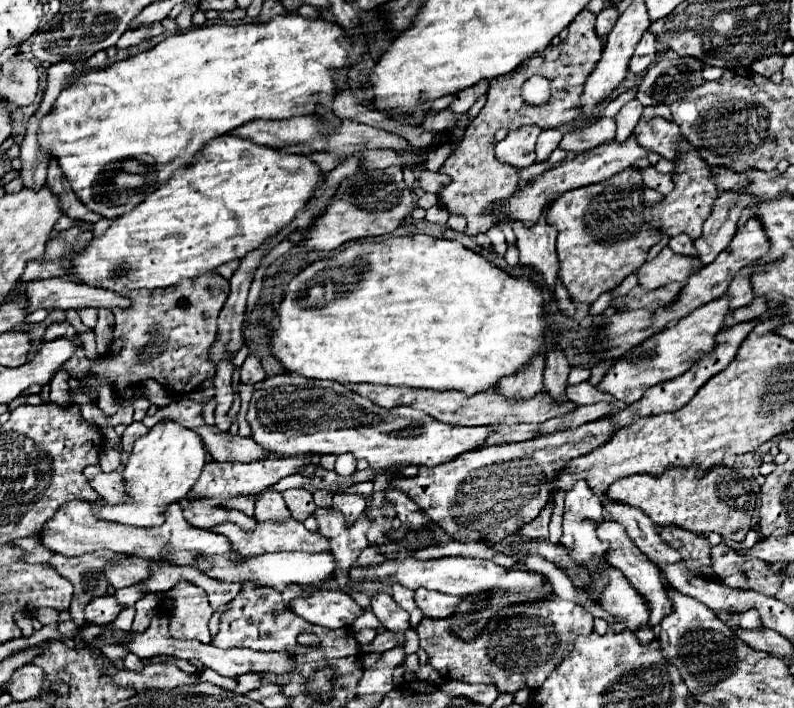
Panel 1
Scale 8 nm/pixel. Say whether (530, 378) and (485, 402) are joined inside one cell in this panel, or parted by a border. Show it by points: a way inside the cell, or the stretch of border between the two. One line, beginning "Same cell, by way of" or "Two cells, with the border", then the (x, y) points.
Two cells, with the border (494, 390), (497, 395), (507, 399), (508, 402), (527, 401), (528, 398), (535, 397), (537, 393), (542, 392)

